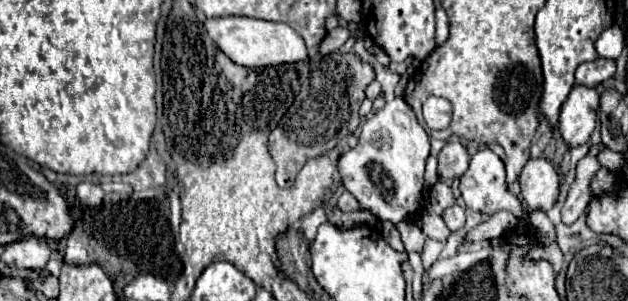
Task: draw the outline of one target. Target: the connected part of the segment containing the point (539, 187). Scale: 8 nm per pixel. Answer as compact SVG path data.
M530 158L520 174L522 198L532 210L550 210L558 198L560 176L546 158Z

